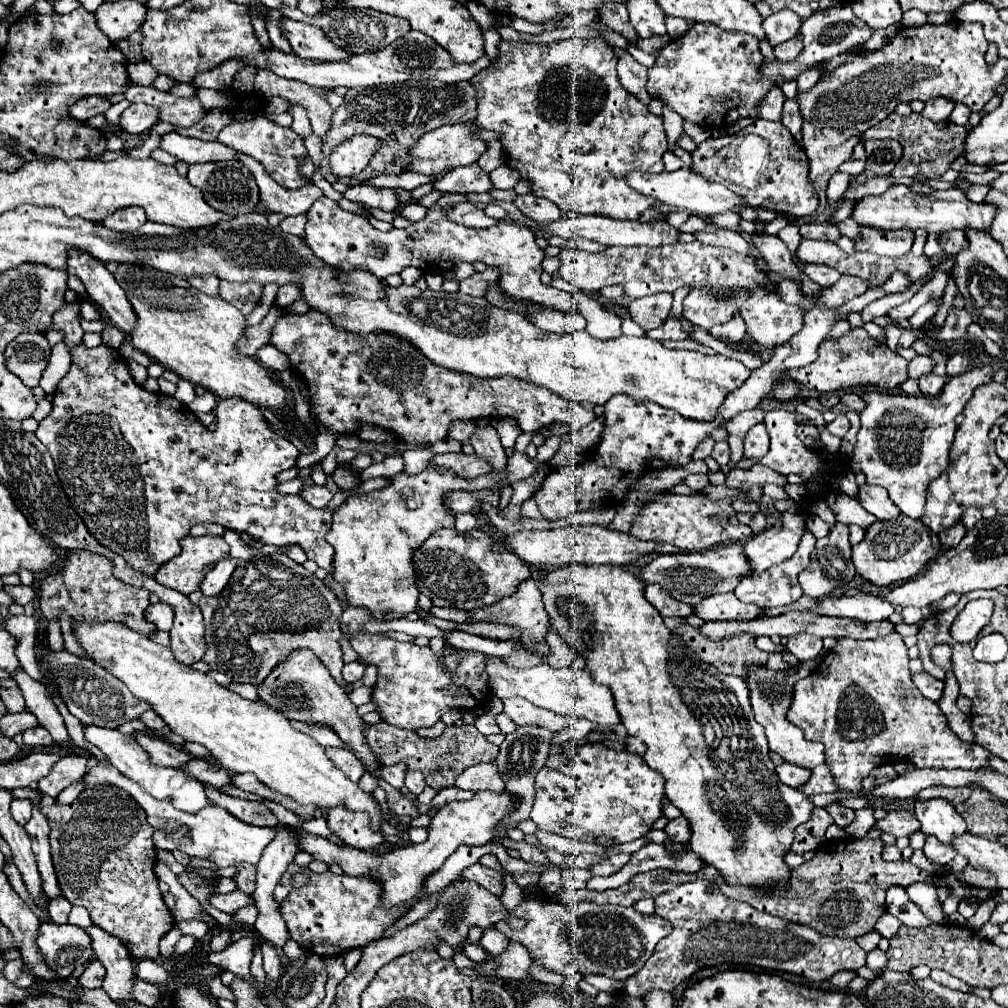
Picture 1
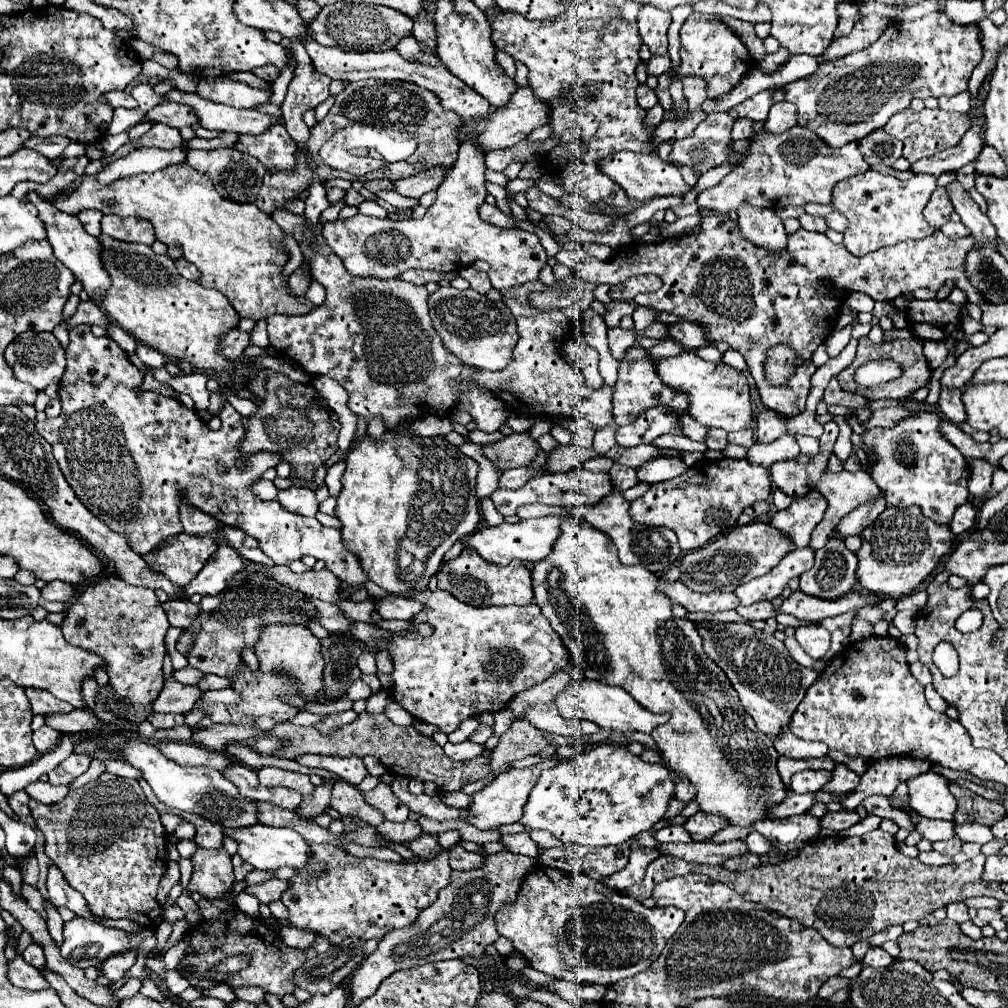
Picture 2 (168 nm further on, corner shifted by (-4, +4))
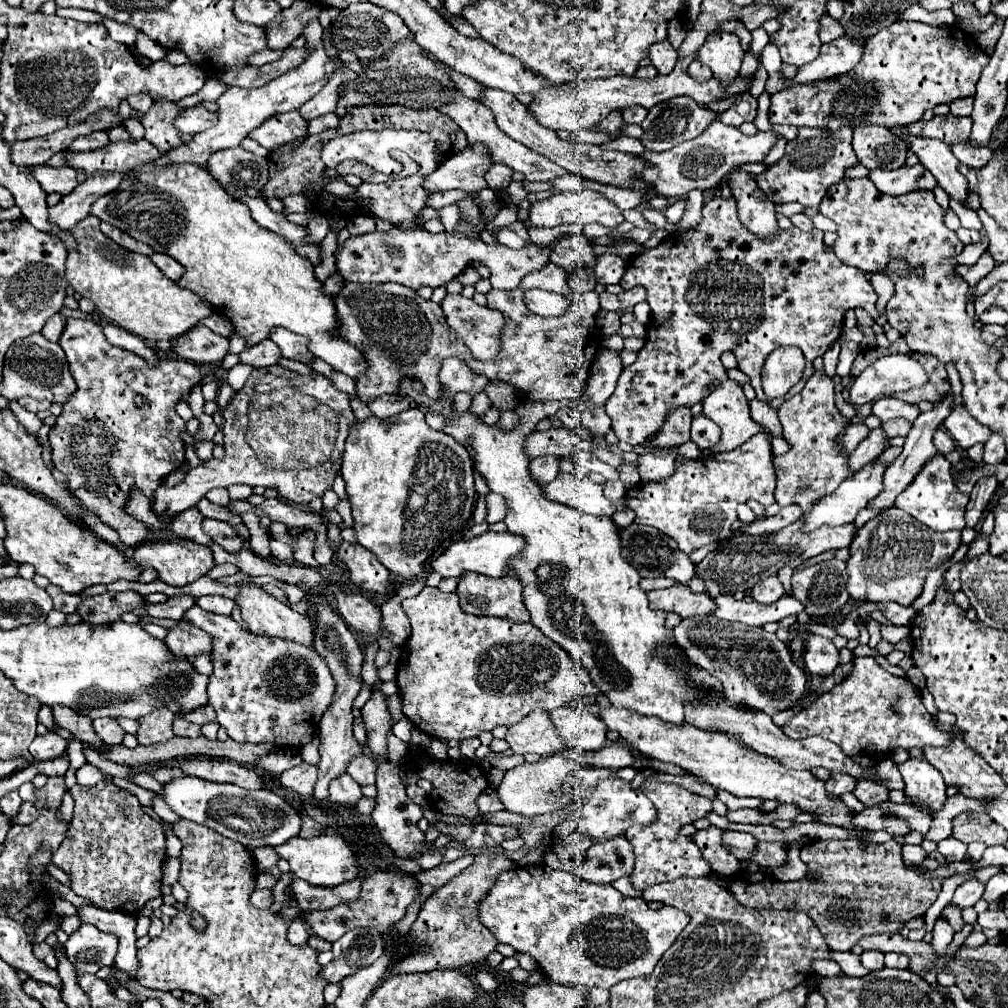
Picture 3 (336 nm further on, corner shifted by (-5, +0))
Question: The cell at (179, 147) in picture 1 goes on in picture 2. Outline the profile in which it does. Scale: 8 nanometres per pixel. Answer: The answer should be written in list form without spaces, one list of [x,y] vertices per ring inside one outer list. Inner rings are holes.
[[[153,124],[153,128],[147,134],[143,134],[139,140],[131,142],[131,146],[133,148],[155,146],[155,148],[171,150],[171,148],[183,146],[183,140],[181,140],[177,128],[171,128],[171,126],[165,126],[165,124]]]

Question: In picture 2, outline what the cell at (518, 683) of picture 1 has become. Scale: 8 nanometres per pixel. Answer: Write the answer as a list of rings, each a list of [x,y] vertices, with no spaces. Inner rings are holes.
[[[583,680],[581,684],[569,682],[565,692],[561,692],[555,698],[555,706],[557,706],[557,710],[561,712],[563,718],[591,720],[601,728],[611,728],[611,730],[617,730],[617,732],[639,730],[643,734],[651,734],[657,726],[661,726],[669,720],[669,714],[653,714],[653,712],[645,710],[625,690],[621,690],[617,686],[607,686],[607,684],[595,682],[595,680]]]

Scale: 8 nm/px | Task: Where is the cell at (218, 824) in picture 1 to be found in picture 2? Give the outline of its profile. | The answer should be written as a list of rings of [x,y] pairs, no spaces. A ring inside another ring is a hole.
[[[251,826],[251,828],[241,828],[241,830],[233,830],[233,828],[225,828],[225,836],[237,840],[239,844],[239,854],[245,862],[253,864],[259,870],[277,870],[283,866],[289,868],[303,868],[309,864],[309,858],[313,856],[311,846],[291,828],[271,828],[271,826]]]

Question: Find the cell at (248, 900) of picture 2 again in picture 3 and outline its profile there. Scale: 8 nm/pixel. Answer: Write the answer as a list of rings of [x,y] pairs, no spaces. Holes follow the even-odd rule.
[[[254,890],[250,896],[250,904],[254,904],[256,908],[272,906],[272,892],[270,890]]]

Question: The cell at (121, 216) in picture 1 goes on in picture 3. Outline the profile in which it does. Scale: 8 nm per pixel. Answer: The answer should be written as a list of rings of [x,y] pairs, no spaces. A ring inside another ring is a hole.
[[[102,222],[100,224],[100,228],[102,228],[102,232],[108,236],[108,238],[112,238],[116,244],[120,244],[122,248],[126,248],[126,250],[132,250],[132,252],[140,252],[140,254],[144,254],[144,256],[150,256],[154,250],[152,250],[152,246],[148,246],[148,244],[144,244],[144,242],[138,242],[138,240],[134,240],[132,236],[128,236],[126,232],[122,232],[122,230],[118,230],[118,228],[114,228],[114,226],[110,226],[110,224],[106,224],[106,222]]]

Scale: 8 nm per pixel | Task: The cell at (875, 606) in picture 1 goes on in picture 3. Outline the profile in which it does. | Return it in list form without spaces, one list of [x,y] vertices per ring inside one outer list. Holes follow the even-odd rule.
[[[720,594],[714,598],[714,602],[718,604],[714,616],[748,626],[764,626],[804,612],[802,602],[798,602],[794,596],[782,596],[774,604],[760,604],[760,602],[736,600],[732,594]]]

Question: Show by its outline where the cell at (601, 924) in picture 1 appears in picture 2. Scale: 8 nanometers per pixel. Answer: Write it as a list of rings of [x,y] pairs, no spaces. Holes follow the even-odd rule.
[[[539,866],[523,878],[515,902],[501,906],[495,914],[495,924],[499,936],[511,940],[515,950],[525,956],[531,968],[571,982],[611,986],[621,978],[631,978],[647,970],[647,966],[659,958],[663,946],[677,932],[683,918],[685,912],[679,908],[645,908],[639,900],[623,894],[621,890],[609,890],[609,886],[589,878],[587,874]]]

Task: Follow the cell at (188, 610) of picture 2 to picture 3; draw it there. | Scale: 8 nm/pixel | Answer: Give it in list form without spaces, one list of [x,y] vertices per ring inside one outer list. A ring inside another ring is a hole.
[[[192,606],[182,616],[182,622],[206,630],[218,644],[218,652],[212,654],[214,674],[208,684],[208,702],[216,710],[216,720],[226,728],[228,736],[238,742],[274,742],[278,746],[304,746],[318,730],[322,712],[332,700],[334,680],[318,652],[294,642],[282,642],[280,638],[266,638],[250,634],[240,628],[230,616],[206,612],[200,606]]]

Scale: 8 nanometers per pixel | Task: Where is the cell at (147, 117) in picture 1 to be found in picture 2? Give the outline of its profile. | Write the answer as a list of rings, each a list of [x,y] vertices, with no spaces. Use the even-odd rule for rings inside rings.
[[[167,102],[161,106],[155,106],[153,110],[147,112],[145,116],[149,122],[161,122],[167,126],[183,128],[183,126],[197,126],[197,116],[193,114],[193,108],[187,104],[177,104],[177,102]]]

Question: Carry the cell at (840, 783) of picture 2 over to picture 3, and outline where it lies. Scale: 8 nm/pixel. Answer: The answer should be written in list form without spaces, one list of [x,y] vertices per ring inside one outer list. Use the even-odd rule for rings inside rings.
[[[858,780],[852,794],[864,804],[864,806],[876,806],[880,802],[888,800],[888,788],[874,782],[874,780]]]

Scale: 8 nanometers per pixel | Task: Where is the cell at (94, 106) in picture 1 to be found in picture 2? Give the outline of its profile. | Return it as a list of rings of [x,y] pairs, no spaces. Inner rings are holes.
[[[109,92],[109,94],[105,94],[105,98],[109,100],[109,104],[111,104],[113,108],[117,108],[117,106],[135,108],[135,106],[137,106],[137,100],[135,100],[131,94],[127,94],[127,92]]]

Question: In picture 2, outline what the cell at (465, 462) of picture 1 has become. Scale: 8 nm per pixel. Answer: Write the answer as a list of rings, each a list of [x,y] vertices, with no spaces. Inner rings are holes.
[[[529,432],[511,434],[495,444],[483,446],[483,454],[501,470],[529,466],[537,458],[539,450],[541,450],[539,442],[531,438]]]

